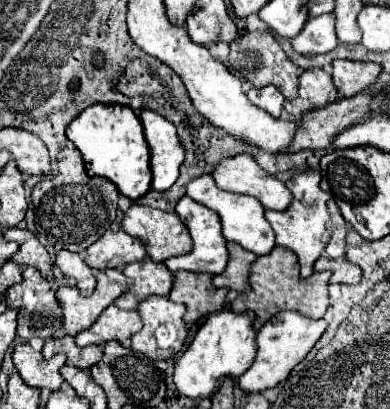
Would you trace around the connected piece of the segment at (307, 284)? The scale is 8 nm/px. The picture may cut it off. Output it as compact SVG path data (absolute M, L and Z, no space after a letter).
M274 247L268 255L258 257L252 267L250 267L250 275L248 275L248 283L250 283L250 291L248 293L240 293L234 303L232 303L232 311L242 313L242 311L254 311L256 319L254 319L254 329L258 331L272 315L276 315L278 311L298 311L302 315L308 315L312 319L320 319L326 309L328 309L328 279L330 279L330 271L322 271L322 273L314 273L308 279L302 279L298 275L300 267L296 261L296 253L292 253L290 249L284 247Z

